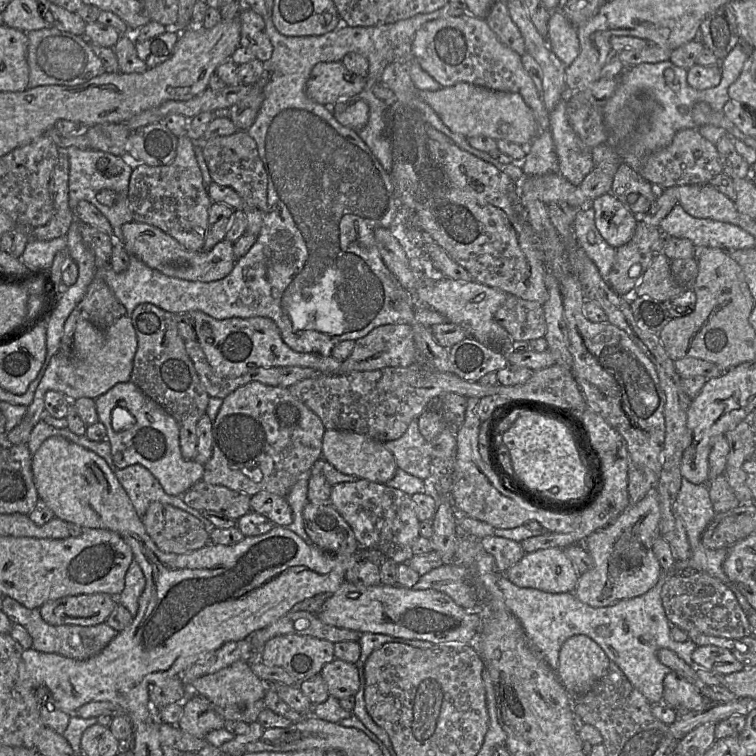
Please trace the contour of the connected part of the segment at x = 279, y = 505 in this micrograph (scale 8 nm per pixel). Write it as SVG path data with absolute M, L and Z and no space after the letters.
M259 492L251 496L250 509L267 517L276 526L287 527L293 522L292 509L285 497Z

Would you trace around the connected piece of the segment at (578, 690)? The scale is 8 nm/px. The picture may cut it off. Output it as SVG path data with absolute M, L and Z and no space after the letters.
M576 634L563 643L556 674L573 704L574 698L584 695L608 673L609 666L609 658L594 640Z

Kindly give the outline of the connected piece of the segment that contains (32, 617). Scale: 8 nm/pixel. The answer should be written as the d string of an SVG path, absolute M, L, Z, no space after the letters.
M4 596L2 599L2 610L13 624L19 624L28 631L32 638L32 649L77 660L85 660L99 653L118 634L115 629L106 623L95 626L50 625L41 617L39 608L28 609L8 596Z

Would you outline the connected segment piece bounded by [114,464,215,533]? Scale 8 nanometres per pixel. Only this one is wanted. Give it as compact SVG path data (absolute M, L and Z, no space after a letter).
M134 464L117 470L114 475L127 493L134 510L141 519L146 514L149 505L158 501L179 508L198 518L208 533L214 529L203 513L188 506L181 496L171 496L165 493L159 481L145 467Z

